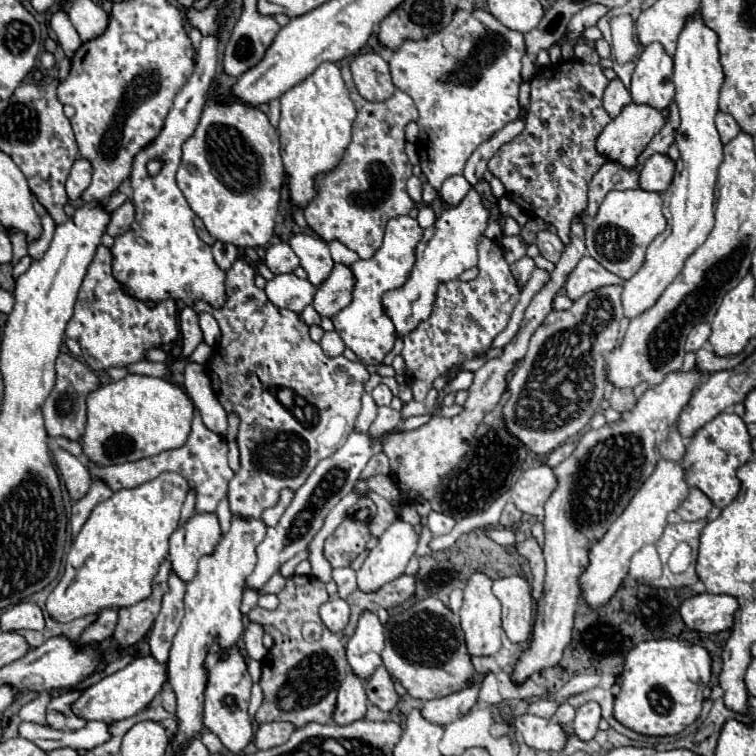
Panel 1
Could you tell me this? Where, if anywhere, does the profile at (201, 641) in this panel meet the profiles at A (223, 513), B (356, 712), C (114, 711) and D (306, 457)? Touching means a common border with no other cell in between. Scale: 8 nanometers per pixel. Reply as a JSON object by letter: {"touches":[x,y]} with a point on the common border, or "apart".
{"A":{"touches":[229,524]},"B":"apart","C":{"touches":[167,673]},"D":{"touches":[245,516]}}

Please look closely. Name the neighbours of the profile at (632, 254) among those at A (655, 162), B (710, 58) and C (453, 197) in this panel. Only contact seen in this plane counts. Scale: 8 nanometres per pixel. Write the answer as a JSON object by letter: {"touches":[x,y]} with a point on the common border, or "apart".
{"A":{"touches":[649,190]},"B":{"touches":[652,239]},"C":"apart"}

